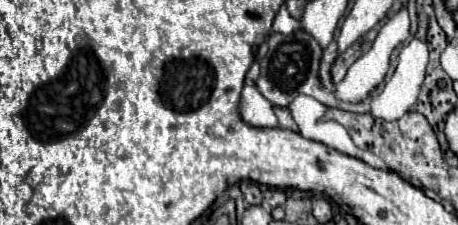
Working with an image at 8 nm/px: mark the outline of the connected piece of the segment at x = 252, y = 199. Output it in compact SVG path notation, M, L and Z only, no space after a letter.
M243 181L243 183L241 183L241 191L243 191L243 197L245 197L245 201L247 201L249 205L259 205L261 199L263 199L263 195L261 195L257 183Z

